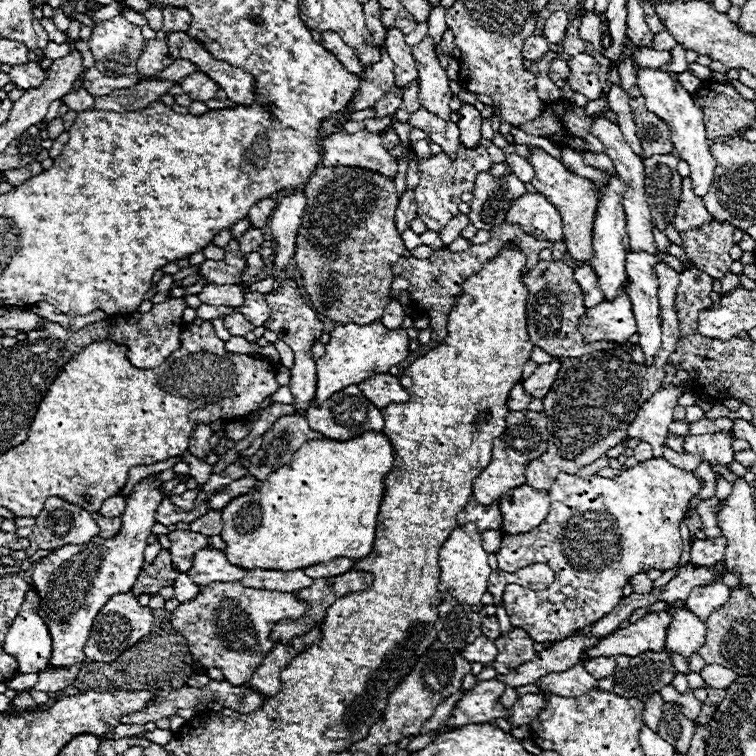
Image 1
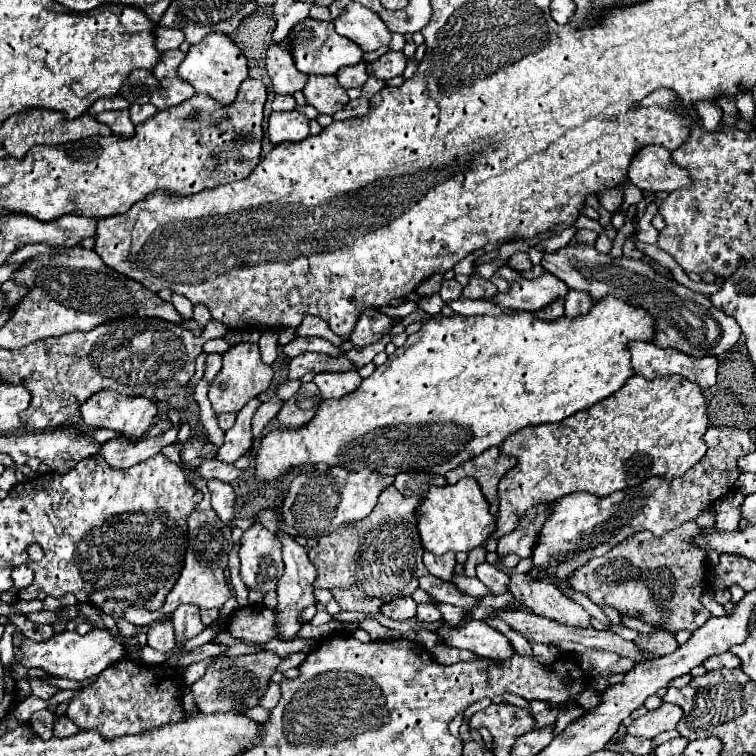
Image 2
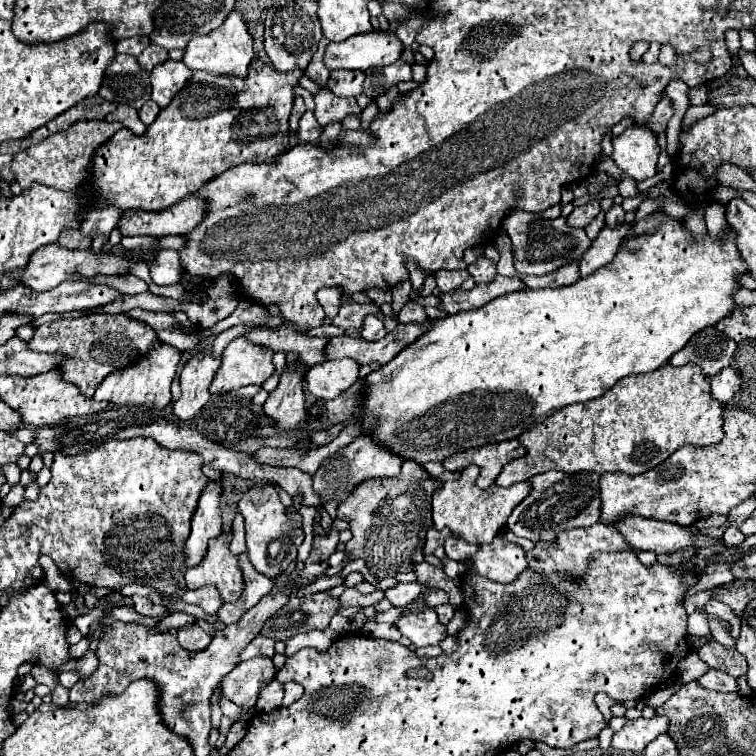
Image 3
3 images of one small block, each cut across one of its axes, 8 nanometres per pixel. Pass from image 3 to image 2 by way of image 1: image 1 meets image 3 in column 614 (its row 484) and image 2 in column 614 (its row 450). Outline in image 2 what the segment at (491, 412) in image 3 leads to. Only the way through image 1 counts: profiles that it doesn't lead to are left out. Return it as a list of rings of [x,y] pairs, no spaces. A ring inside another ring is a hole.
[[[604,296],[602,300],[598,300],[588,314],[576,316],[576,318],[568,318],[568,316],[560,316],[558,320],[552,322],[544,322],[538,320],[534,314],[530,312],[512,312],[510,316],[452,316],[452,318],[432,318],[428,320],[416,334],[408,336],[406,344],[400,346],[394,354],[388,356],[388,362],[380,368],[374,370],[372,376],[364,378],[360,388],[356,388],[350,396],[342,396],[342,400],[322,400],[318,406],[316,416],[312,418],[310,424],[306,424],[302,430],[290,430],[290,428],[280,428],[270,432],[266,438],[260,440],[260,450],[256,452],[256,476],[260,480],[268,480],[268,482],[280,482],[284,478],[284,474],[292,468],[292,466],[300,466],[300,464],[316,464],[316,462],[326,462],[326,464],[338,464],[344,466],[346,470],[374,470],[380,474],[388,474],[388,476],[396,476],[400,472],[430,472],[430,474],[446,474],[448,470],[464,464],[466,460],[482,454],[484,450],[492,448],[492,446],[500,446],[512,432],[518,432],[526,426],[538,426],[538,424],[546,424],[546,422],[560,422],[572,414],[576,414],[578,410],[586,410],[594,404],[598,404],[600,400],[612,396],[616,390],[620,390],[626,380],[630,376],[634,376],[632,364],[630,364],[630,352],[628,352],[628,344],[630,342],[654,342],[654,320],[650,318],[650,314],[644,308],[638,308],[630,302],[622,302],[614,296]]]

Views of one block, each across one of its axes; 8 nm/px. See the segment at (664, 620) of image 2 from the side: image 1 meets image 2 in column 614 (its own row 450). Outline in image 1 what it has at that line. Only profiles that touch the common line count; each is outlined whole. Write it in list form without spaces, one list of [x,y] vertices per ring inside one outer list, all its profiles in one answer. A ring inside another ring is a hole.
[[[664,262],[656,264],[656,276],[660,280],[658,298],[660,298],[662,346],[660,346],[660,352],[656,354],[656,358],[650,366],[632,362],[630,354],[620,346],[612,348],[612,350],[590,352],[590,354],[580,356],[580,358],[556,358],[556,360],[560,360],[560,372],[552,384],[552,390],[544,396],[544,414],[548,418],[548,432],[550,432],[548,450],[540,458],[532,460],[532,464],[528,464],[528,468],[526,468],[526,484],[530,484],[532,488],[548,490],[560,472],[576,474],[580,468],[592,464],[594,460],[604,456],[610,448],[620,444],[626,438],[628,424],[632,424],[632,420],[636,418],[636,412],[640,410],[644,400],[648,400],[654,392],[658,392],[662,388],[662,380],[666,376],[664,366],[668,362],[668,356],[676,350],[676,344],[678,344],[678,332],[680,330],[678,330],[676,312],[674,312],[674,296],[676,296],[676,288],[678,288],[680,280],[678,280],[678,272],[674,272]]]

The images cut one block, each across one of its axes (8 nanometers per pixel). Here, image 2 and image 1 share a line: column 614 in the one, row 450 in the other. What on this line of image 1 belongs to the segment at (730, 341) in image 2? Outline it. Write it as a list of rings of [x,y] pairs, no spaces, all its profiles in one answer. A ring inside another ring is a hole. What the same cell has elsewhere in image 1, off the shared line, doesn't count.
[[[300,414],[282,416],[274,426],[262,436],[260,450],[250,458],[250,474],[256,480],[264,480],[270,472],[288,464],[292,454],[308,440],[324,438],[322,432],[316,432],[308,426],[308,420]]]

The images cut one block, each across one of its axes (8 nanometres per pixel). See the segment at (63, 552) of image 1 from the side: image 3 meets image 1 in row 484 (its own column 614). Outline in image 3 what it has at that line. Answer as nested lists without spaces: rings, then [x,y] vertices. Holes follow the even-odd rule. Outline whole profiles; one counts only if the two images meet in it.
[[[634,124],[612,138],[612,146],[612,160],[624,174],[634,178],[636,182],[642,182],[656,174],[660,148],[656,134],[652,134],[648,128]]]

